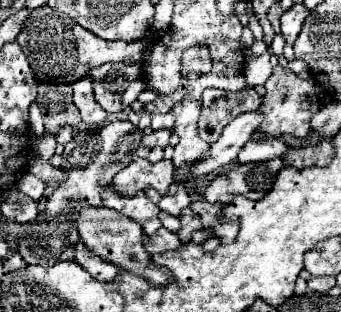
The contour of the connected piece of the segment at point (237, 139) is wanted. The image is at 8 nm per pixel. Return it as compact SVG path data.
M250 111L244 115L238 115L220 135L216 143L210 145L210 151L200 163L190 163L184 169L176 169L174 183L184 183L192 177L206 177L226 165L232 165L236 161L238 151L248 143L252 133L258 129L262 115L258 111Z

